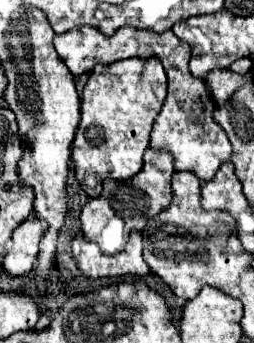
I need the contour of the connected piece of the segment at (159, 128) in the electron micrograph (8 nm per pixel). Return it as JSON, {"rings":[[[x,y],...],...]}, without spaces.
{"rings":[[[80,26],[76,30],[70,30],[66,34],[56,34],[54,36],[54,46],[58,56],[64,60],[68,70],[74,76],[84,74],[84,70],[92,70],[94,64],[112,64],[118,60],[128,60],[128,58],[140,58],[140,60],[150,60],[152,56],[158,58],[166,70],[168,76],[168,96],[164,100],[160,118],[154,122],[154,130],[150,136],[150,148],[154,152],[170,152],[174,158],[174,172],[192,172],[196,174],[202,182],[208,182],[214,178],[216,170],[222,166],[222,162],[230,160],[232,146],[222,132],[222,126],[214,120],[214,110],[216,104],[206,90],[204,80],[198,80],[190,74],[188,70],[188,60],[190,60],[190,46],[186,42],[178,40],[172,30],[154,34],[152,30],[134,30],[130,26],[122,26],[116,30],[112,36],[102,34],[94,26]]]}

